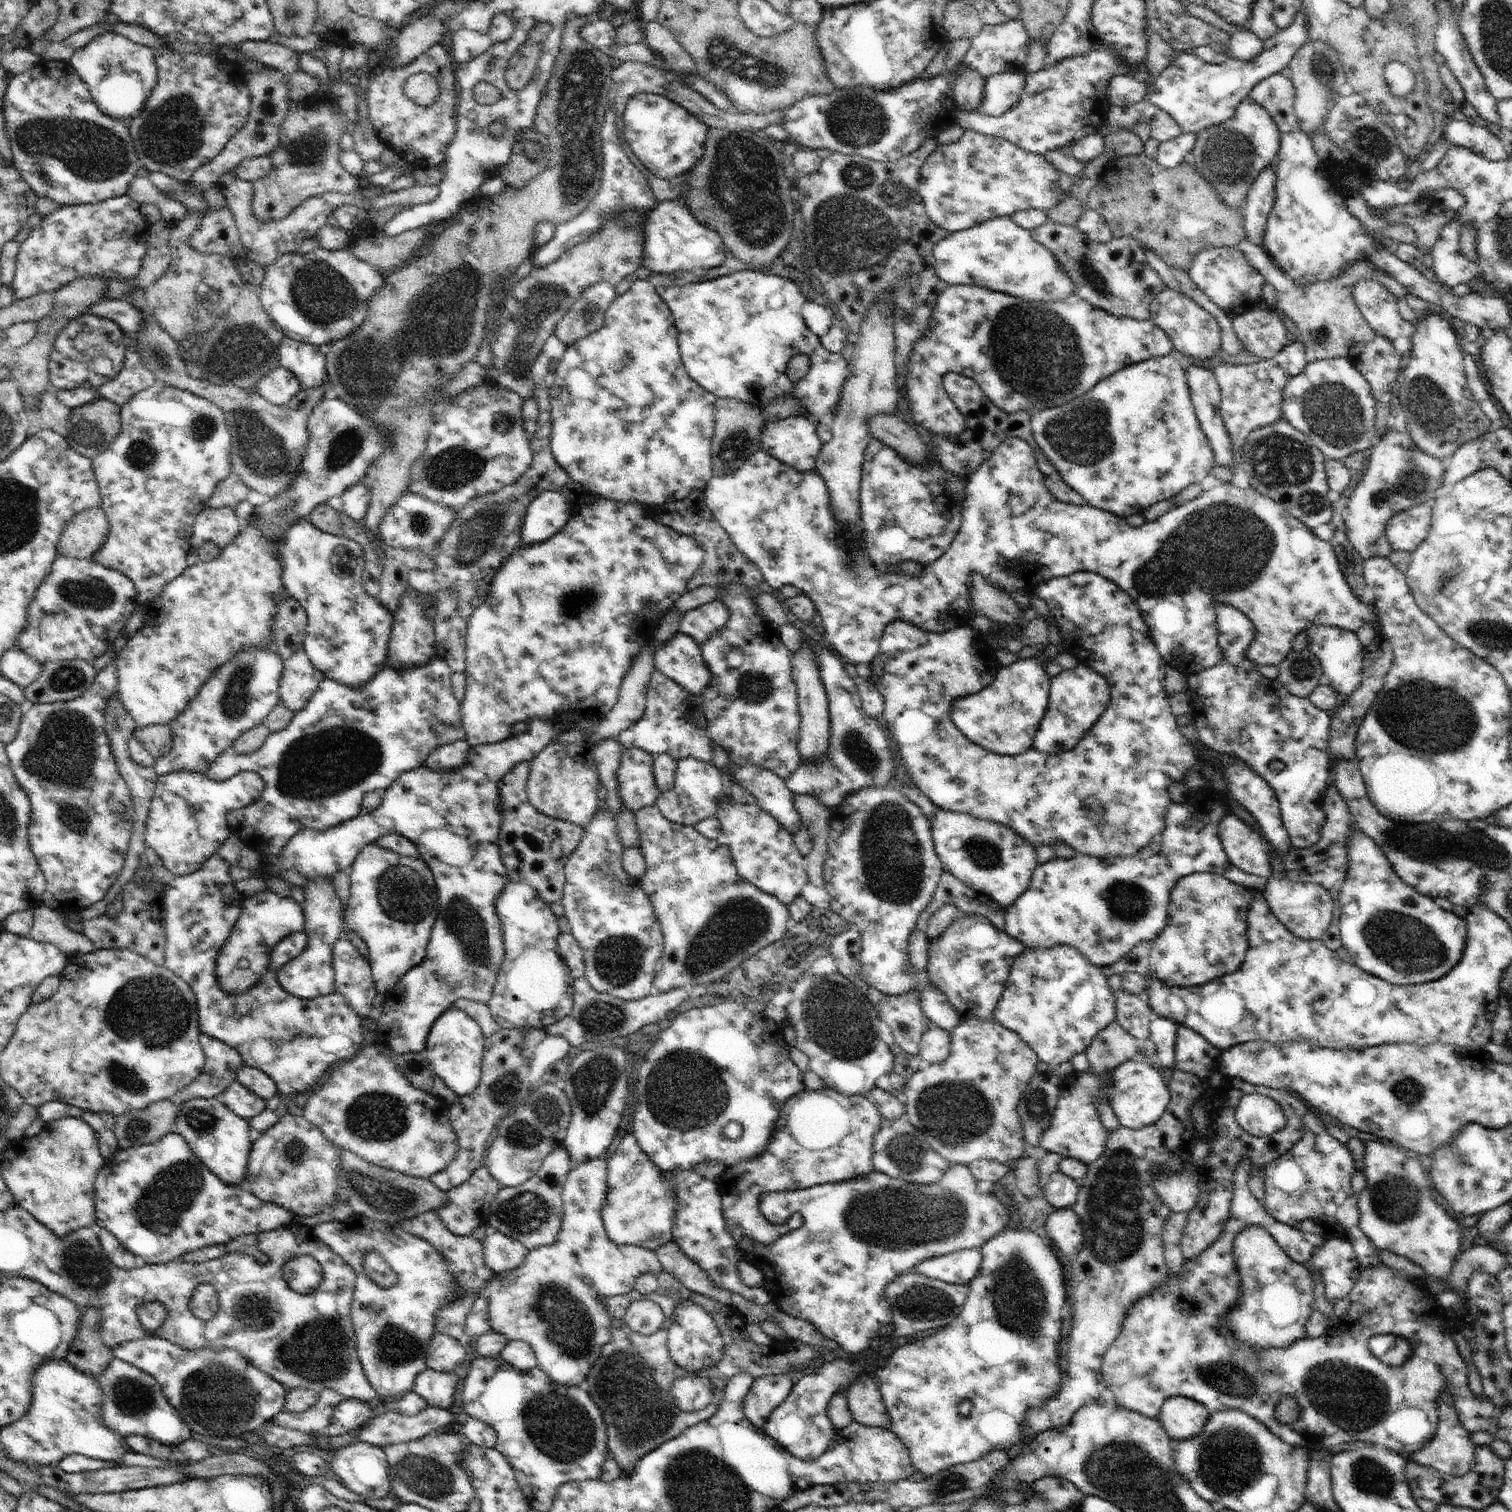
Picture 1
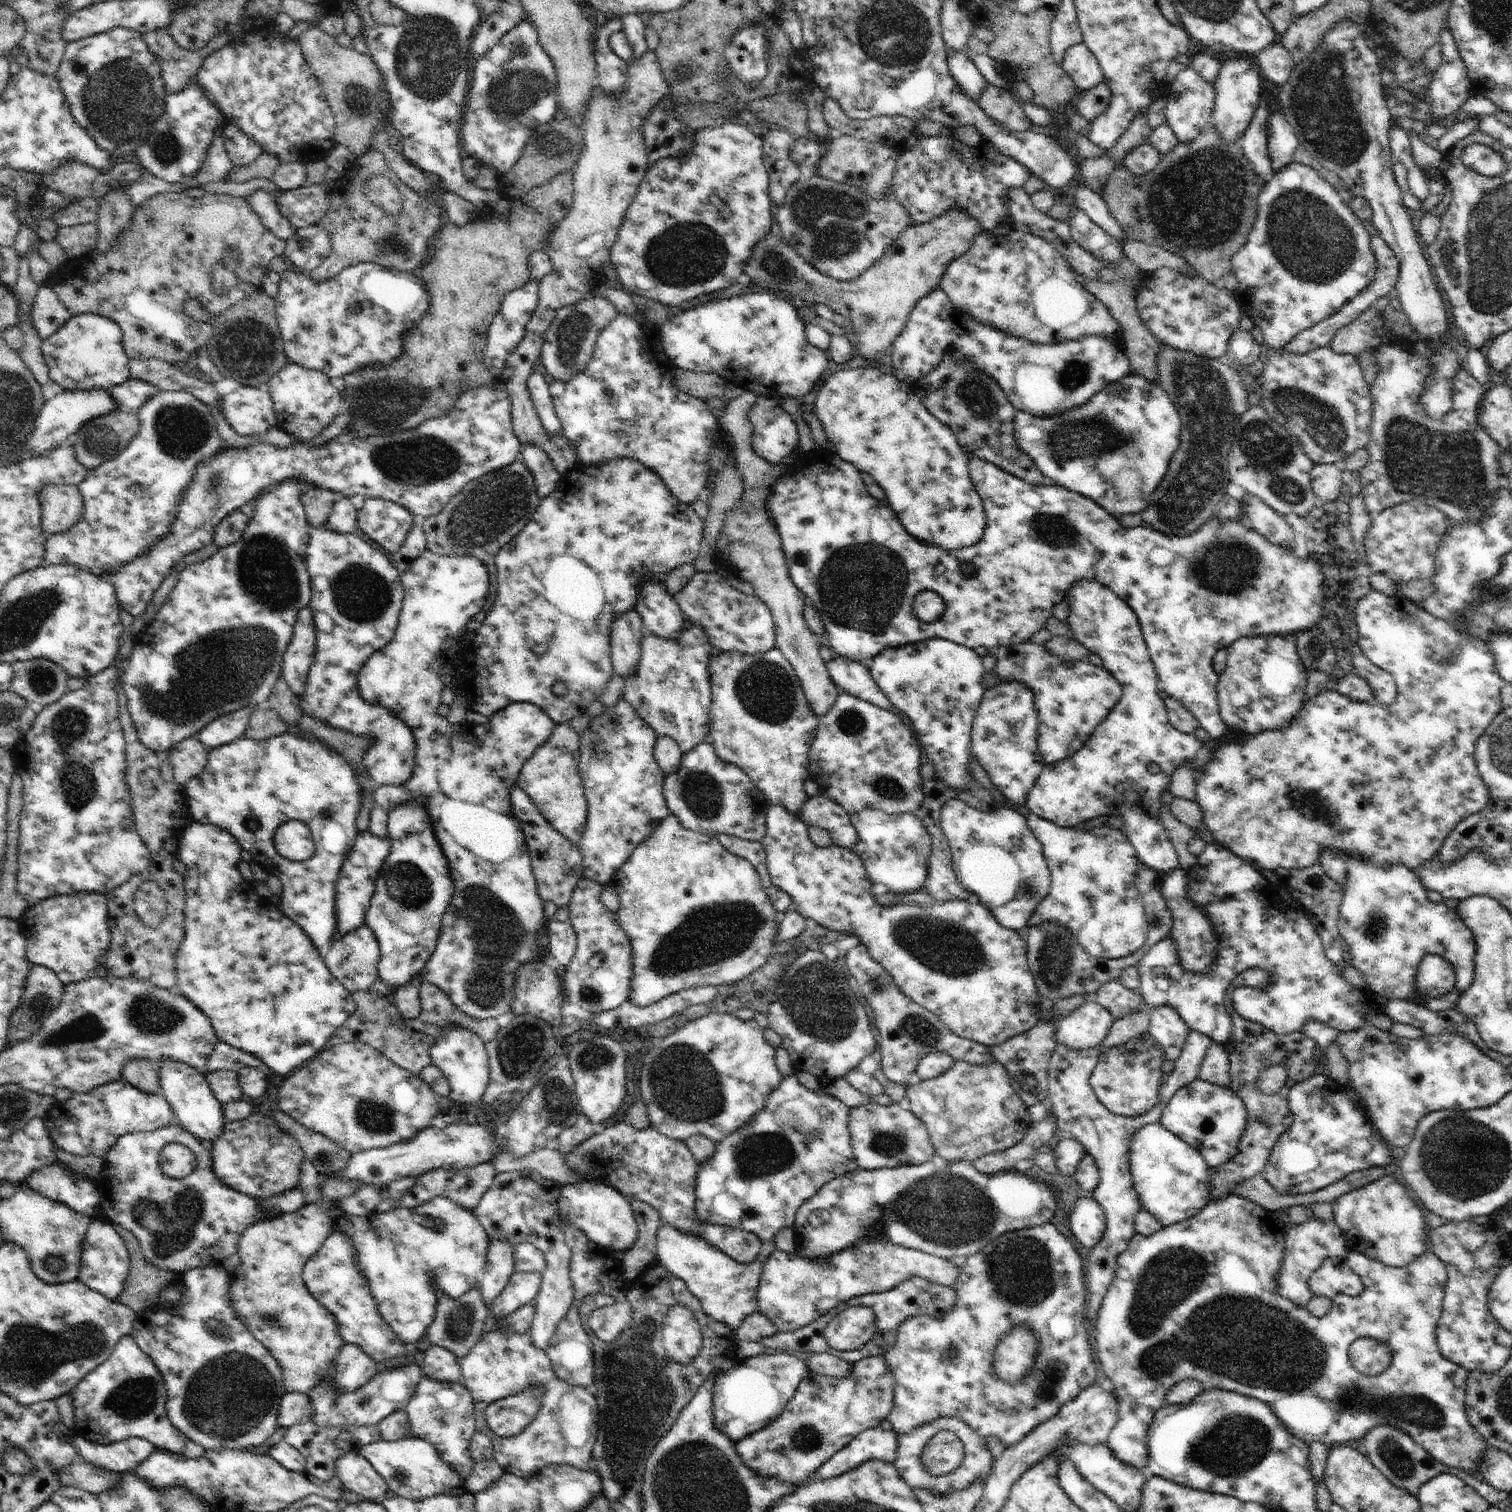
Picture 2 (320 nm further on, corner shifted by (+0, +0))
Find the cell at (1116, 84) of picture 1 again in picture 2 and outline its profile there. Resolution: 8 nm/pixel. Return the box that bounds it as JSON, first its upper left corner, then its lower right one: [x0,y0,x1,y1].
[1061,41,1104,92]

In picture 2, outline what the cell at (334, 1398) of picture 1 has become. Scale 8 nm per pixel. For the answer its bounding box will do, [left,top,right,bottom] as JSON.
[332,1343,378,1393]

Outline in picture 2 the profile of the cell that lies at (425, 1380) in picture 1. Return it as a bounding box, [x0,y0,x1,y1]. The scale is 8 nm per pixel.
[405,1377,476,1481]

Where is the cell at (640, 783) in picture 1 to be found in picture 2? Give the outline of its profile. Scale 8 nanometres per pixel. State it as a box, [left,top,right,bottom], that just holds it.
[577,695,671,885]

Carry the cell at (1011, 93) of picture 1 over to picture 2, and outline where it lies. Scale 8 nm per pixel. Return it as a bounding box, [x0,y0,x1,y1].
[947,49,988,102]

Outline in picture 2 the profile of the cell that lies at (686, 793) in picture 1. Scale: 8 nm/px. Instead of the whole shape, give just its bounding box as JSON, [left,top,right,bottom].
[663,740,770,841]

